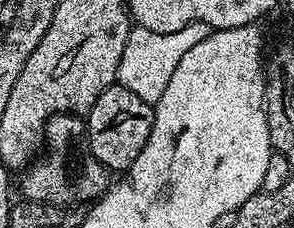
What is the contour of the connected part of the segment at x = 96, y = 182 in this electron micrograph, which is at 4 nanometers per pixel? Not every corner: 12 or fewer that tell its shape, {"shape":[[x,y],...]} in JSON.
{"shape":[[52,116],[22,176],[26,199],[90,205],[109,187],[87,125]]}

